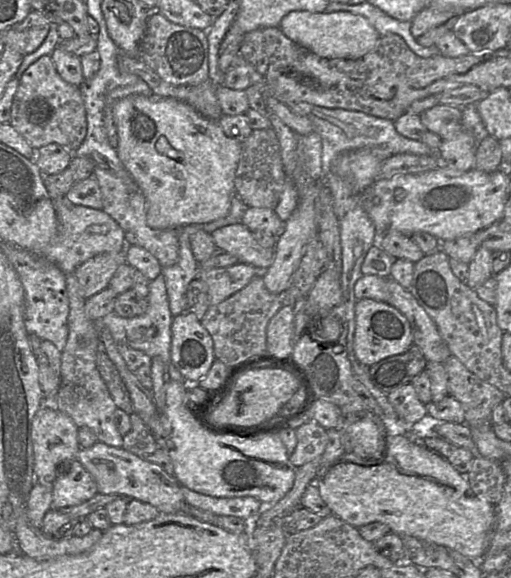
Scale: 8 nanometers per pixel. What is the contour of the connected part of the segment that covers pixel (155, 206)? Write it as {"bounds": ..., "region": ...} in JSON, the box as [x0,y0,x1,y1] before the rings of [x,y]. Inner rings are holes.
{"bounds":[113,94,241,229],"region":[[[131,94],[115,102],[113,120],[118,135],[117,155],[146,199],[149,227],[180,229],[209,223],[228,214],[235,194],[234,176],[241,156],[241,142],[227,137],[217,121],[203,117],[178,99],[141,94]]]}

